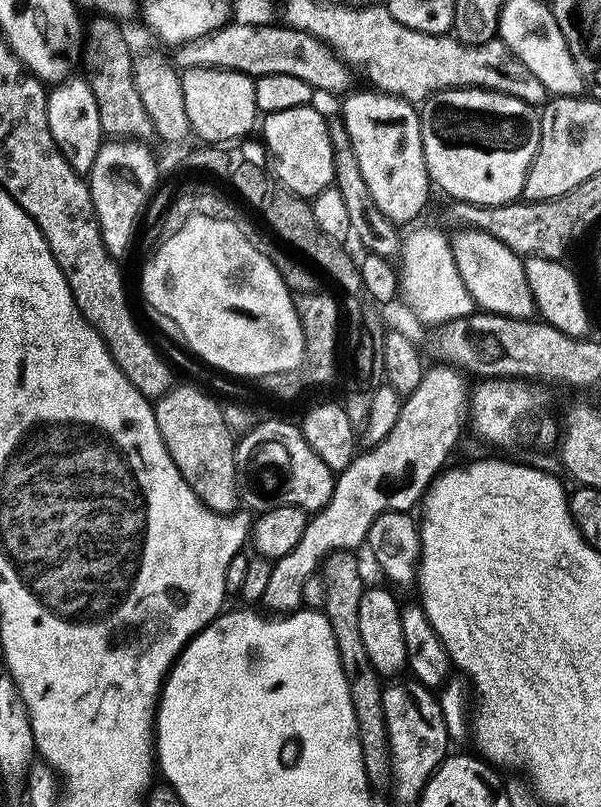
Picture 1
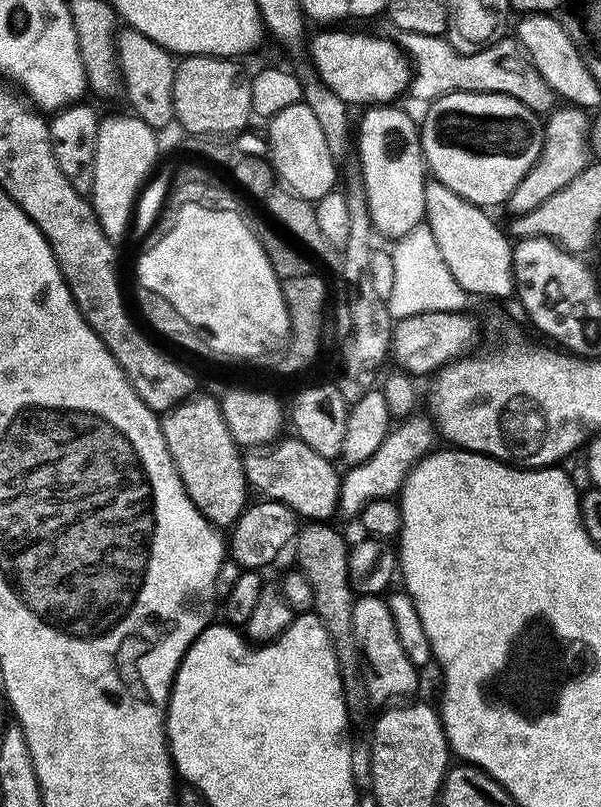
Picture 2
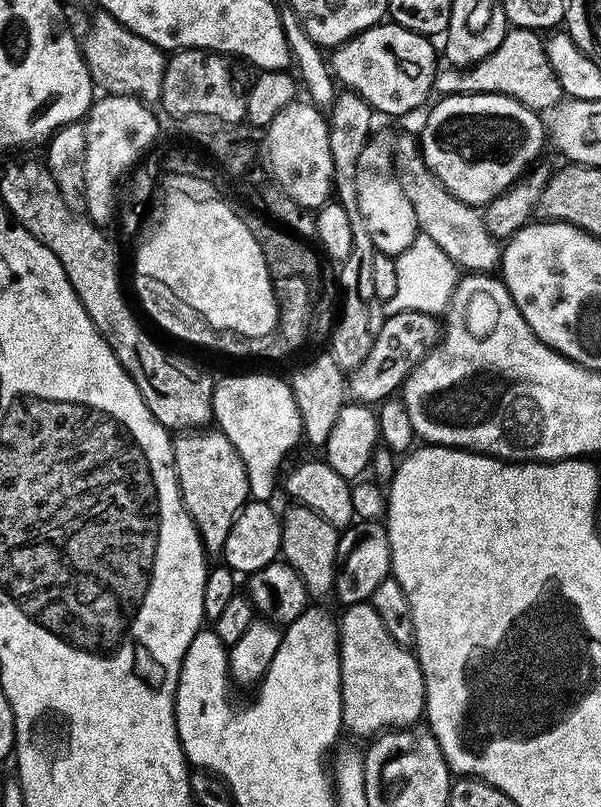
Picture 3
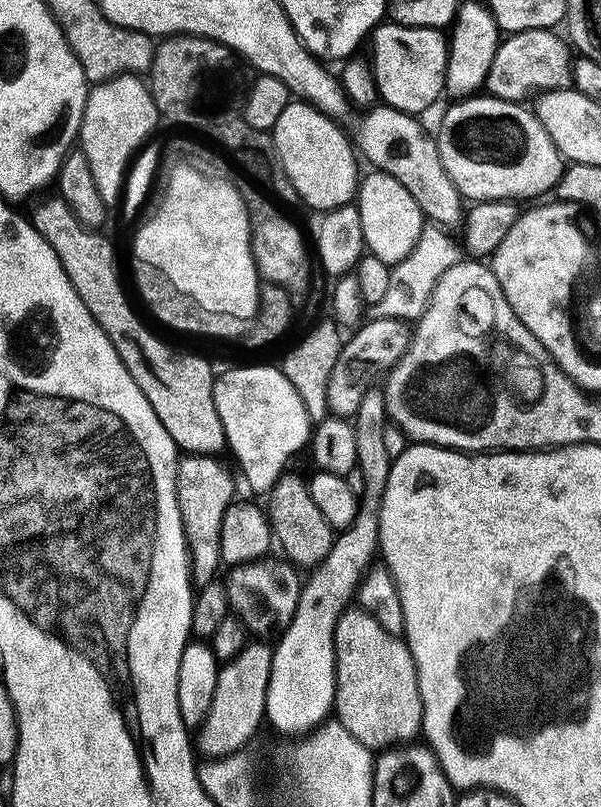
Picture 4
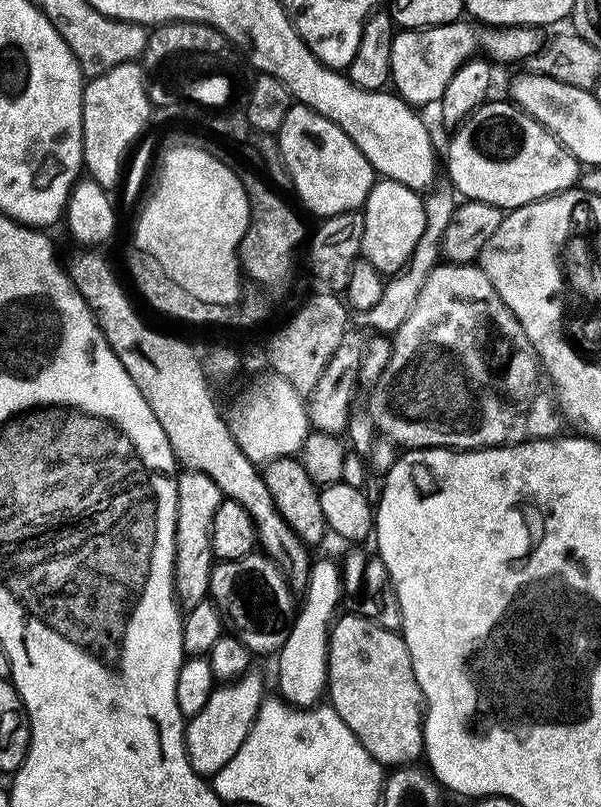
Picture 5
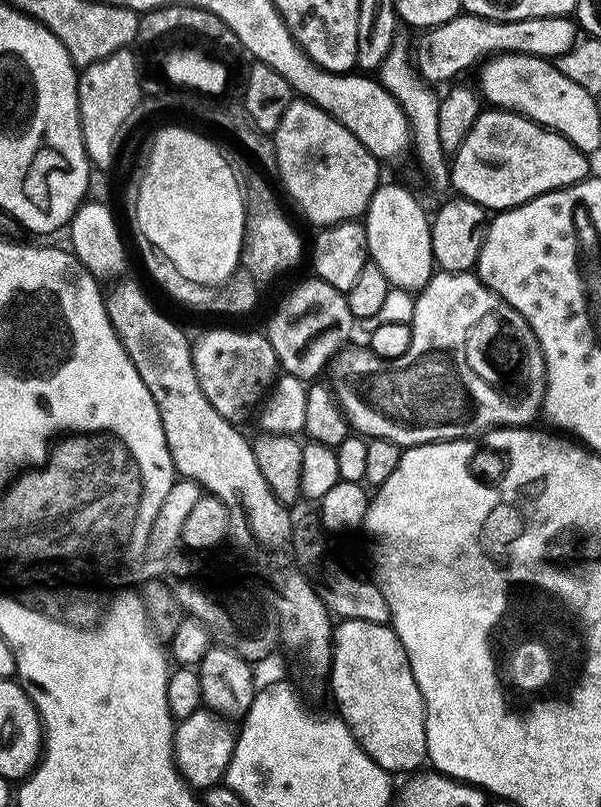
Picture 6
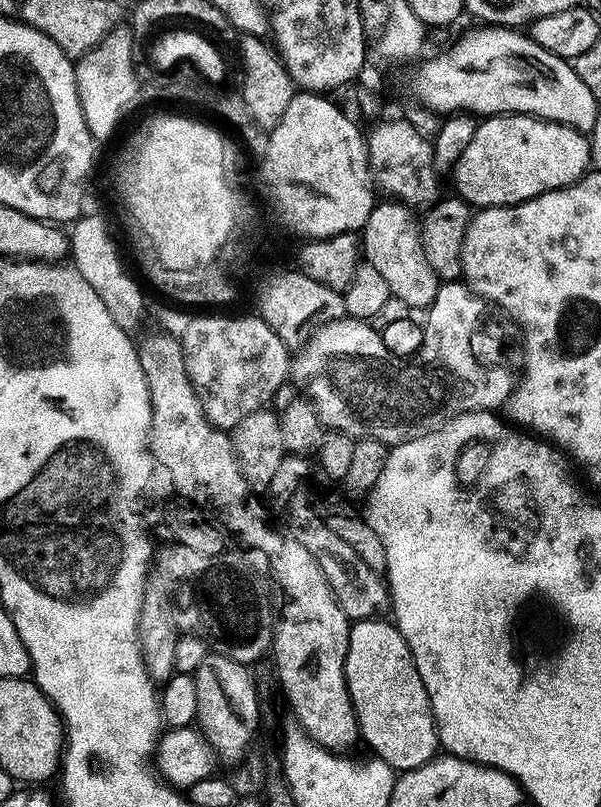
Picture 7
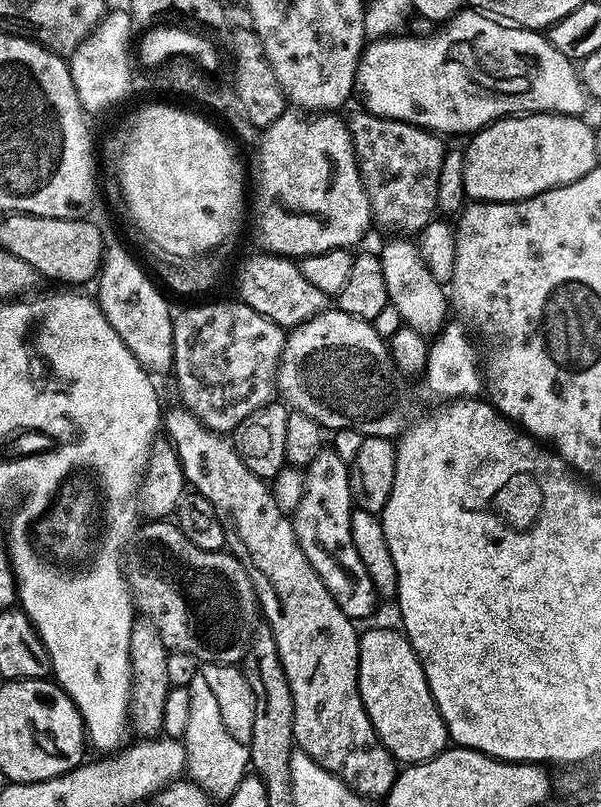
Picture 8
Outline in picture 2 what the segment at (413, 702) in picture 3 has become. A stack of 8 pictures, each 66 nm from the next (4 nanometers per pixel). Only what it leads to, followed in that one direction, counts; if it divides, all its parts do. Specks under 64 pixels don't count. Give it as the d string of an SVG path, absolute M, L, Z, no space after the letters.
M363 596L357 599L354 608L354 634L366 671L364 686L368 690L369 701L373 705L392 706L415 697L412 695L418 690L421 675L402 648L393 615L383 597Z

